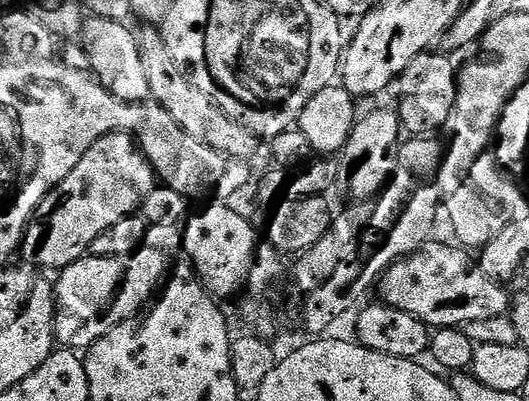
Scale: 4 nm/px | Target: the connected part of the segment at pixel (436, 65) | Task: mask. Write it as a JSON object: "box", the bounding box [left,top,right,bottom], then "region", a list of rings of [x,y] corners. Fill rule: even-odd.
{"box":[395,52,458,138],"region":[[[426,52],[415,56],[411,64],[401,73],[401,103],[395,106],[400,117],[401,125],[406,135],[415,138],[436,135],[436,130],[445,130],[449,124],[449,117],[457,109],[457,75],[458,67],[453,67],[450,55]]]}

